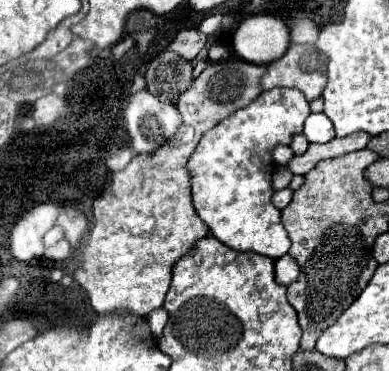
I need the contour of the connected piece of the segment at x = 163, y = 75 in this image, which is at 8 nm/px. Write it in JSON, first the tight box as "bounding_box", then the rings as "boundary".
{"bounding_box":[145,52,193,104],"boundary":[[[175,52],[159,54],[145,72],[147,90],[153,92],[159,100],[177,104],[179,96],[193,82],[193,66],[189,60],[181,60]]]}

